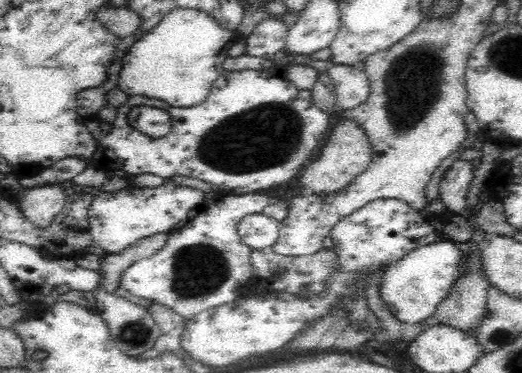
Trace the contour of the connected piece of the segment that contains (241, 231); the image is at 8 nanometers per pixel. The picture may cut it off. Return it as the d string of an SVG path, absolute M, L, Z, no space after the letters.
M263 213L248 214L236 228L240 239L252 250L271 250L279 236L279 222Z

